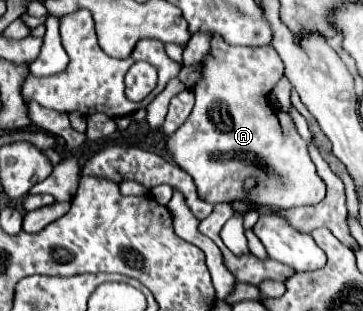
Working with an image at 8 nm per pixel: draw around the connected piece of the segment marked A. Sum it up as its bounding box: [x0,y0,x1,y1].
[165,33,325,209]

